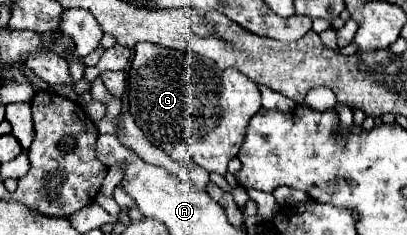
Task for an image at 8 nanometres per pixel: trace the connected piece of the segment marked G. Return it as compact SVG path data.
M149 43L135 45L135 57L129 69L129 113L143 129L145 137L163 149L173 161L183 163L185 155L191 155L191 159L209 173L225 175L229 159L239 153L241 141L245 139L245 125L249 125L249 117L253 117L259 109L259 87L237 69L221 71L213 61L191 51L165 49Z

